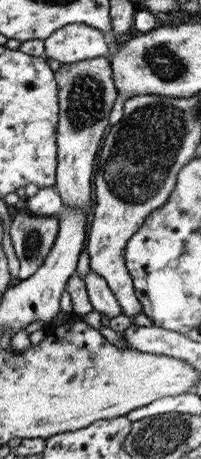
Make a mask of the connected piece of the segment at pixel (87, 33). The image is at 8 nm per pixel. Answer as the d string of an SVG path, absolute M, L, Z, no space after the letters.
M77 22L60 27L43 42L44 55L61 64L101 57L109 49L100 29Z

